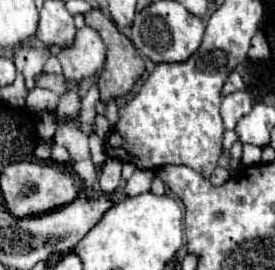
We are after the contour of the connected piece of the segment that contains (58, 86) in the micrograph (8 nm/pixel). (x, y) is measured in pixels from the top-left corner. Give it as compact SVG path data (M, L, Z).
M43 73L37 79L37 87L45 87L45 89L51 89L53 93L57 93L57 95L63 95L67 91L69 83L67 83L67 79L63 75L47 75L47 73Z

